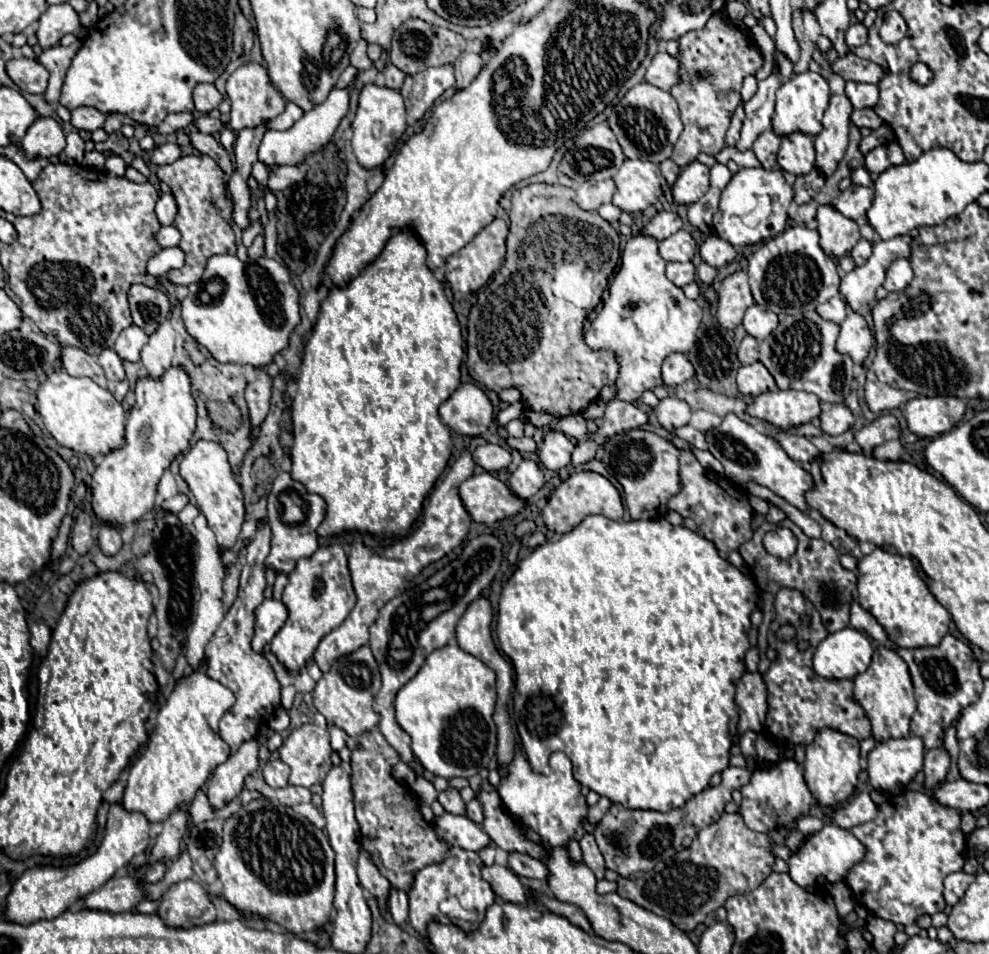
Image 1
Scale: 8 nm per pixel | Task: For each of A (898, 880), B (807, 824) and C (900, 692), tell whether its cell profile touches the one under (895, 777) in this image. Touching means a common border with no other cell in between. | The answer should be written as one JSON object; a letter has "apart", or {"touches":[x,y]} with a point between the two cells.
{"A":{"touches":[897,793]},"B":"apart","C":{"touches":[893,738]}}

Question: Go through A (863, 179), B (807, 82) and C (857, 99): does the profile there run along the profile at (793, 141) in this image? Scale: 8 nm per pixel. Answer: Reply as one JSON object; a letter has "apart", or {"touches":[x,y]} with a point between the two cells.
{"A":"apart","B":{"touches":[798,131]},"C":"apart"}

